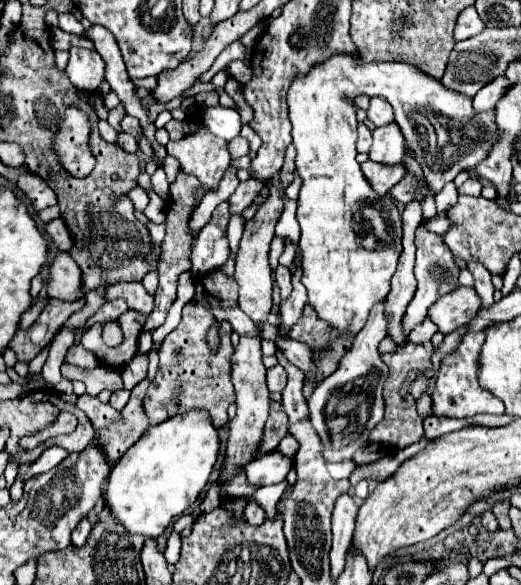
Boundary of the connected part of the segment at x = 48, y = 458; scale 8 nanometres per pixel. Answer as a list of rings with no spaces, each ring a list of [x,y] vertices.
[[[49,447],[47,451],[43,451],[43,455],[23,473],[23,483],[33,479],[33,475],[39,475],[43,471],[51,471],[55,465],[59,465],[63,459],[65,459],[65,449],[61,447]]]

